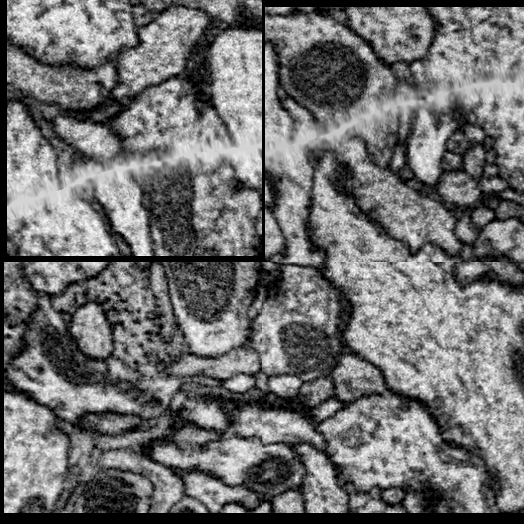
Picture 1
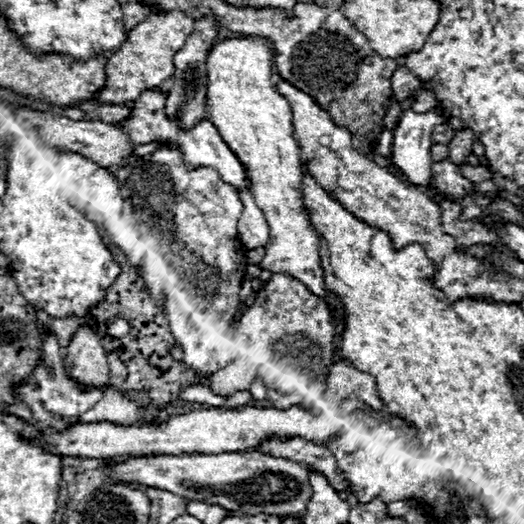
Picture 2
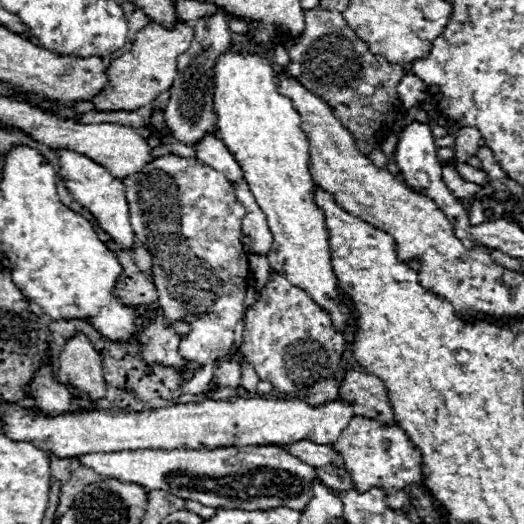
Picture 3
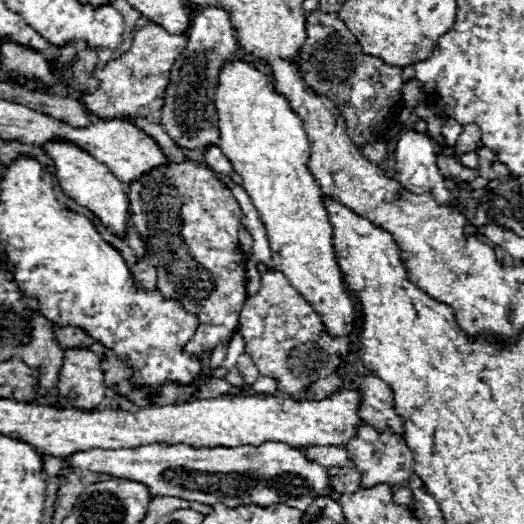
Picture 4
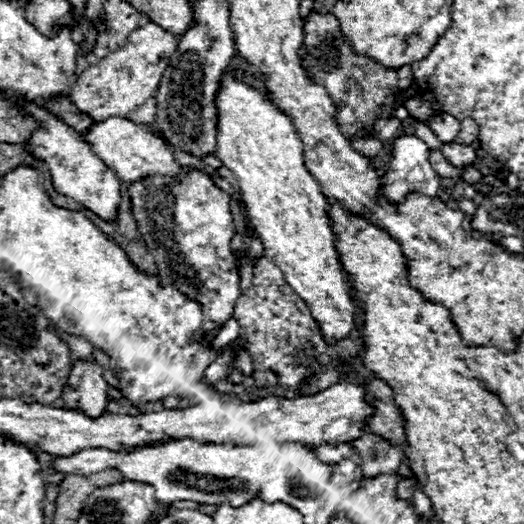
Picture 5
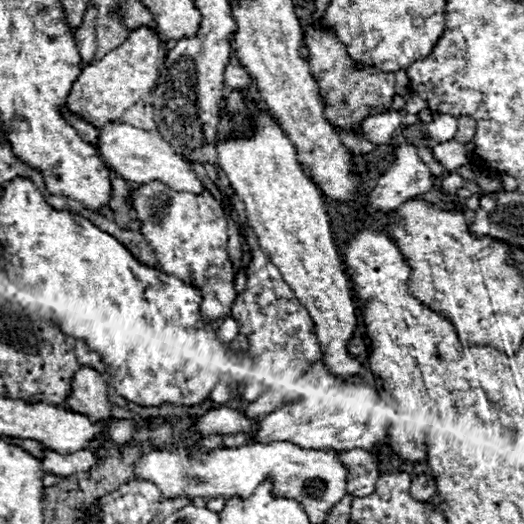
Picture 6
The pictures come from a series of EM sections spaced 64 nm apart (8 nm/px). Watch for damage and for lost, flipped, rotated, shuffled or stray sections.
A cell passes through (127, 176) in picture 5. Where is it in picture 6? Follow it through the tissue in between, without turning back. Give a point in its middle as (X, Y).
(138, 157)

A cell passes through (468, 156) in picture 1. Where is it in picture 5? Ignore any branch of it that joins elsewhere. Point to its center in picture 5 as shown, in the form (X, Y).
(469, 128)

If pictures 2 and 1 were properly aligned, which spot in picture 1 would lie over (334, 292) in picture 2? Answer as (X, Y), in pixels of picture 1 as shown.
(346, 284)

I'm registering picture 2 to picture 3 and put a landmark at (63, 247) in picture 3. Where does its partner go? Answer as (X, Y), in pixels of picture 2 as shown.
(69, 251)

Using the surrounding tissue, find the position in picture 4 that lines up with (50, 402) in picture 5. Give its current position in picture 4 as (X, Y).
(46, 399)

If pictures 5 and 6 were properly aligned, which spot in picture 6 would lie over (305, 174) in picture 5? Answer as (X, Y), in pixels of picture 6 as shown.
(302, 175)

